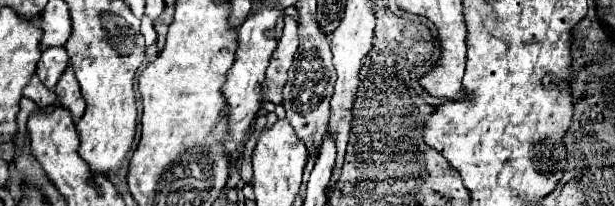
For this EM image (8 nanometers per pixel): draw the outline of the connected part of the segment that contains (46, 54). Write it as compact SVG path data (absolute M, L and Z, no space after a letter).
M47 47L43 51L41 61L37 63L37 77L47 89L53 89L67 65L69 65L69 57L63 47Z

